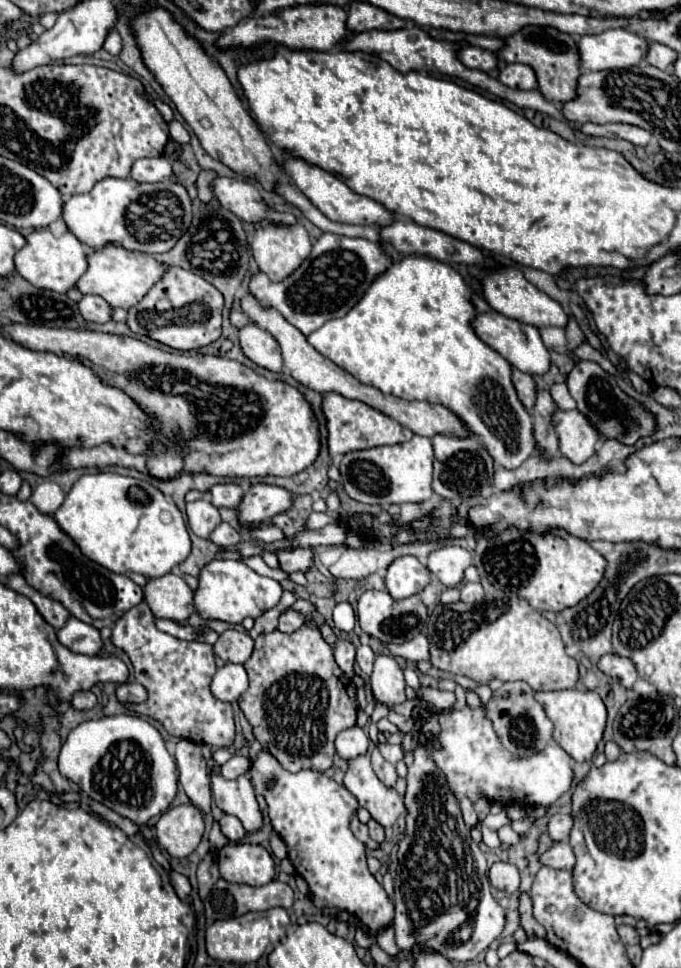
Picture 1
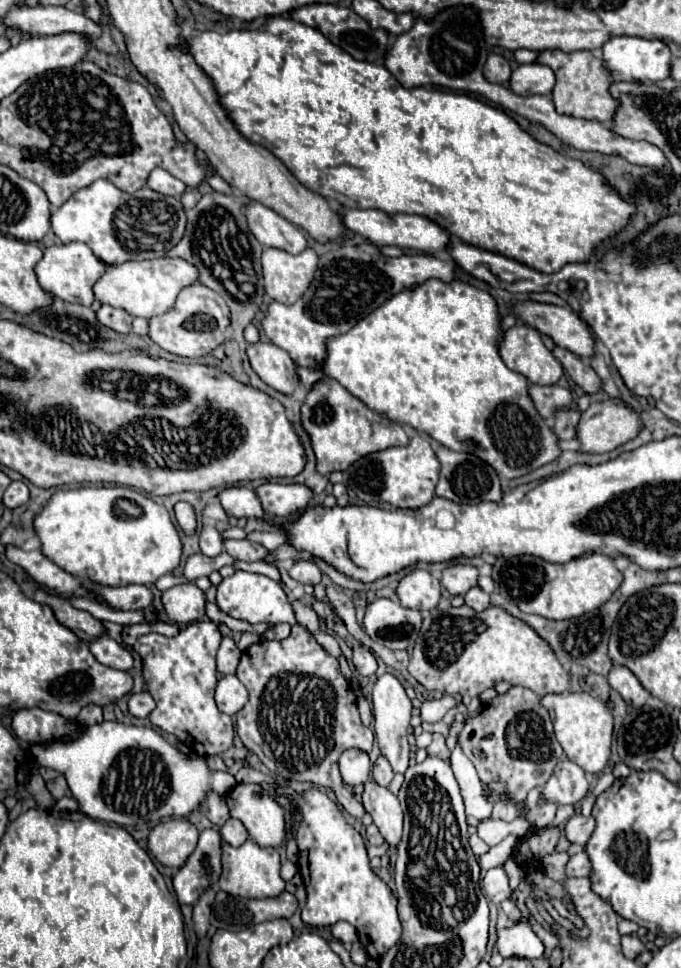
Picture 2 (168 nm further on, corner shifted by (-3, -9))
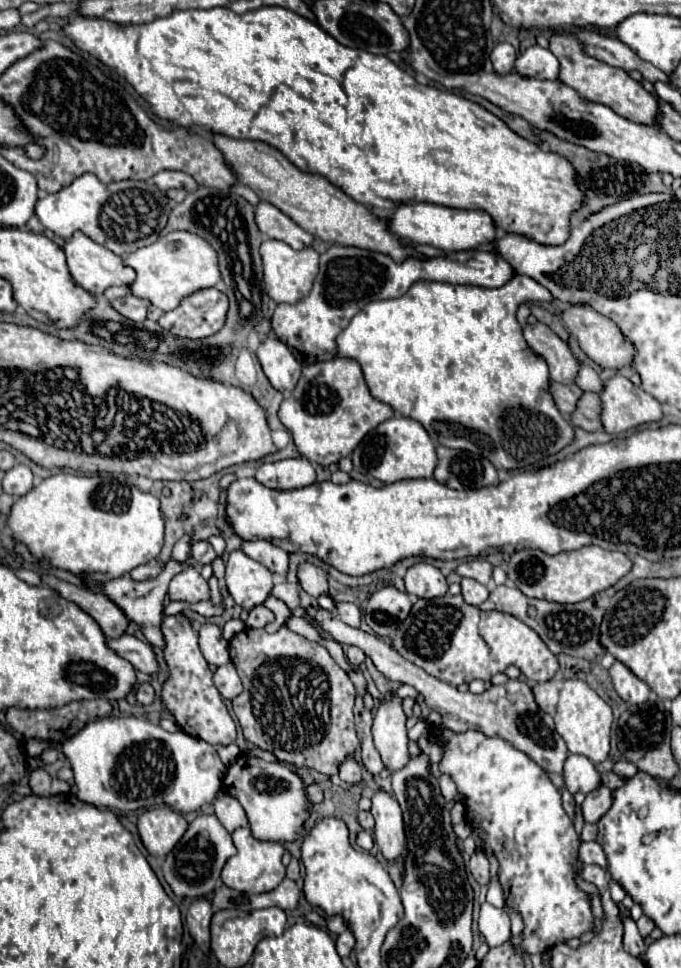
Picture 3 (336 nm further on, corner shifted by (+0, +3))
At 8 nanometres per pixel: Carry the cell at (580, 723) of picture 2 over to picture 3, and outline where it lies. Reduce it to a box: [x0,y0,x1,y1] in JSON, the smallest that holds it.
[535,680,613,764]

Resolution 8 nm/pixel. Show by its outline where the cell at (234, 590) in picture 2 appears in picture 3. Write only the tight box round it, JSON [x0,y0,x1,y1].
[225,550,273,621]

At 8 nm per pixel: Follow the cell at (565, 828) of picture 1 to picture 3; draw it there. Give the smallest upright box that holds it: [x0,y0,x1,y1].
[581,786,613,822]

